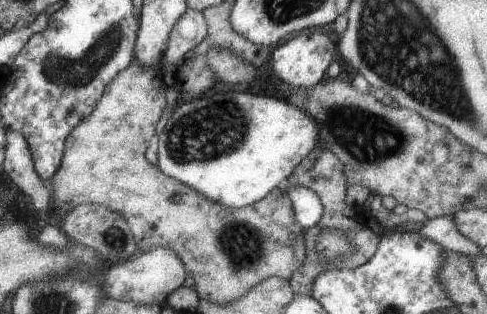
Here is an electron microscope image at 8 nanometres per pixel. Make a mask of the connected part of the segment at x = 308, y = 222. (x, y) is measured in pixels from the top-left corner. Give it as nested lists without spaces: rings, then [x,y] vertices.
[[[291,186],[286,196],[292,201],[297,224],[304,231],[313,227],[321,218],[323,210],[320,198],[303,186]]]

